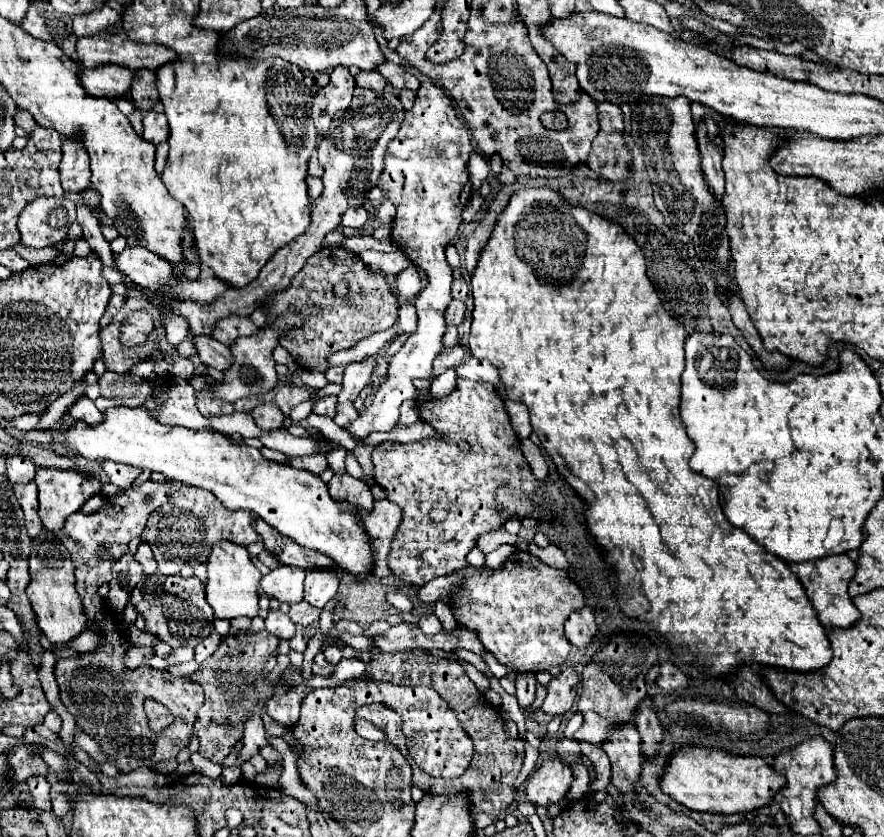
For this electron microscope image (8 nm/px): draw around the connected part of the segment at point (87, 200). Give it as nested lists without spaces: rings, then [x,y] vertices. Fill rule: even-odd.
[[[90,188],[90,190],[82,190],[82,192],[78,192],[80,196],[82,196],[82,200],[84,200],[84,204],[90,208],[90,212],[94,214],[94,208],[98,208],[100,206],[100,196],[96,194],[96,190],[94,188]]]

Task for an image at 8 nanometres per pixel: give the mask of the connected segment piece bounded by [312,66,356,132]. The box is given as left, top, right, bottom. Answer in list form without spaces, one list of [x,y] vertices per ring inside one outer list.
[[[336,66],[330,72],[330,82],[324,88],[318,88],[316,94],[312,94],[312,118],[318,132],[326,132],[330,128],[330,122],[336,112],[342,112],[350,106],[352,92],[356,88],[354,76],[344,66]]]

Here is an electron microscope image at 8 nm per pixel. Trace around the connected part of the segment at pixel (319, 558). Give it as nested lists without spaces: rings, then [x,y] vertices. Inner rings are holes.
[[[256,520],[254,524],[256,532],[262,536],[264,546],[278,556],[282,564],[294,564],[302,568],[330,568],[334,566],[332,560],[328,560],[324,554],[316,550],[308,550],[296,542],[292,542],[288,536],[280,534],[274,526],[268,526],[264,520]]]

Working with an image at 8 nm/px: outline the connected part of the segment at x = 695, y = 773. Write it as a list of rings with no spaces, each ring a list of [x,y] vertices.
[[[682,746],[676,748],[660,776],[660,788],[672,800],[698,812],[750,812],[766,806],[772,796],[784,786],[784,776],[770,768],[762,758],[756,756],[736,756],[724,750]]]

